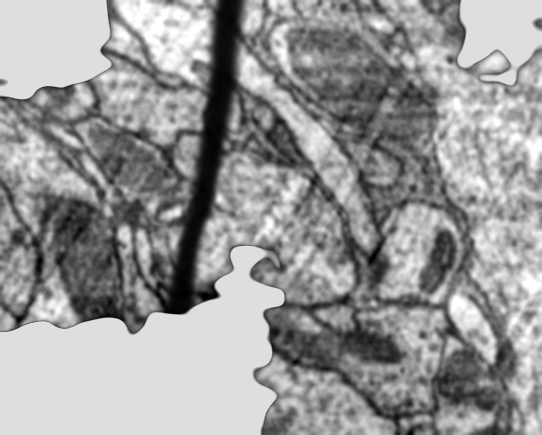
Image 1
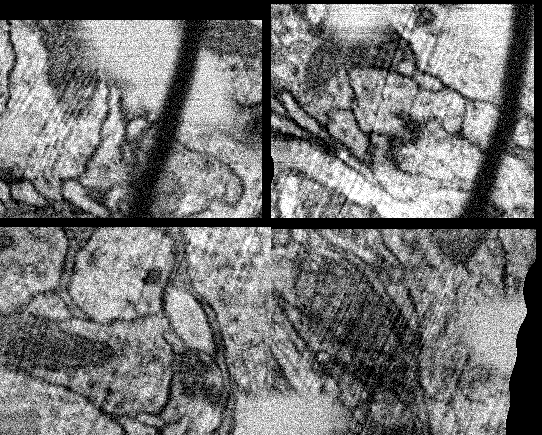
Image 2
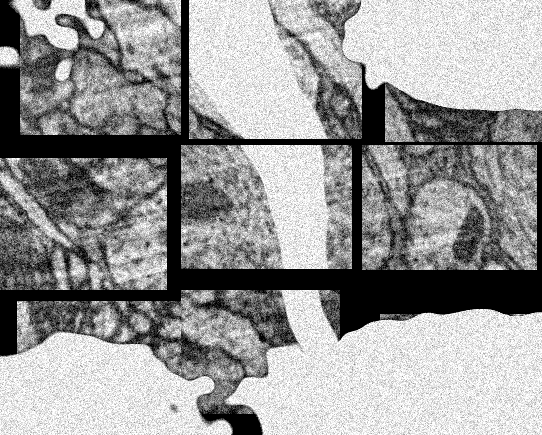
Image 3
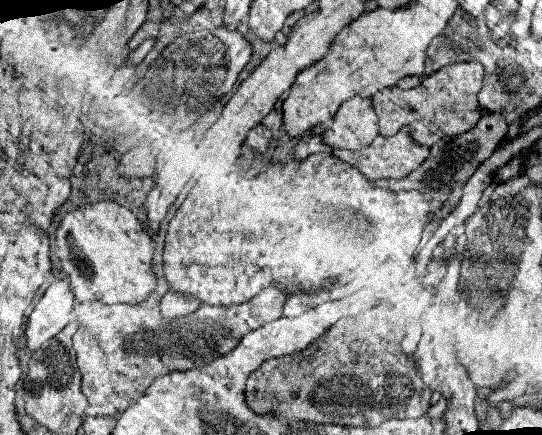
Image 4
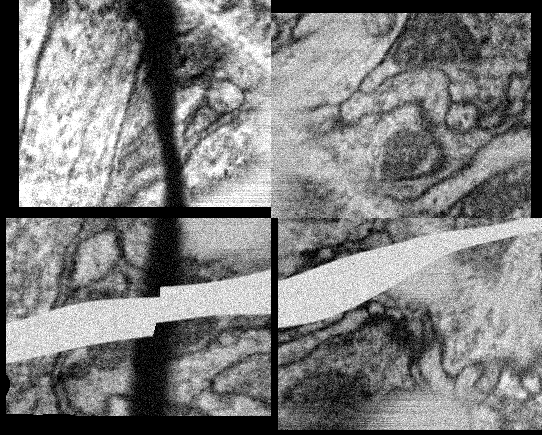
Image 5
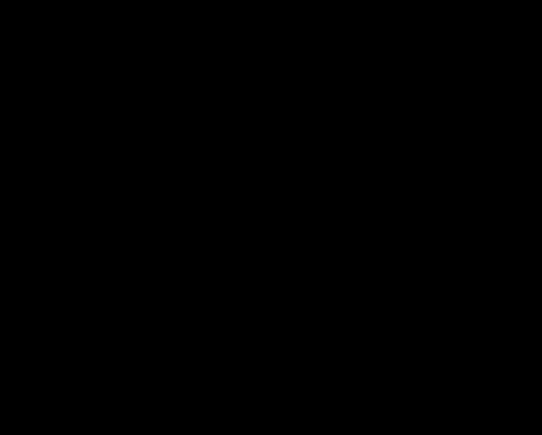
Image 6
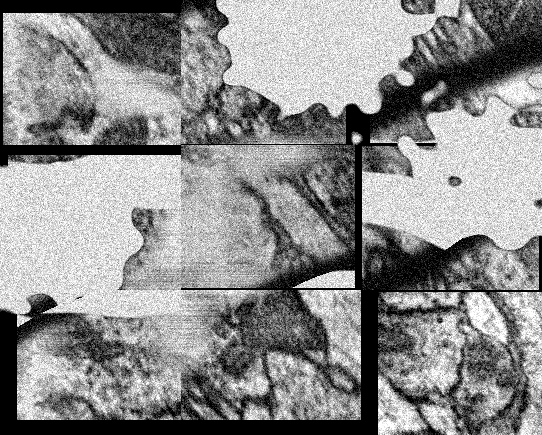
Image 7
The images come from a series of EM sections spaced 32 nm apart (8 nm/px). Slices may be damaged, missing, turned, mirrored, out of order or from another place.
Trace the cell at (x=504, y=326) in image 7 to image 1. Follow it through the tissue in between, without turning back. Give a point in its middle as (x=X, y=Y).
(x=469, y=322)

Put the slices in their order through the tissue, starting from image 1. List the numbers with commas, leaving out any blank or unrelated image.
1, 3, 4, 7, 2, 5

